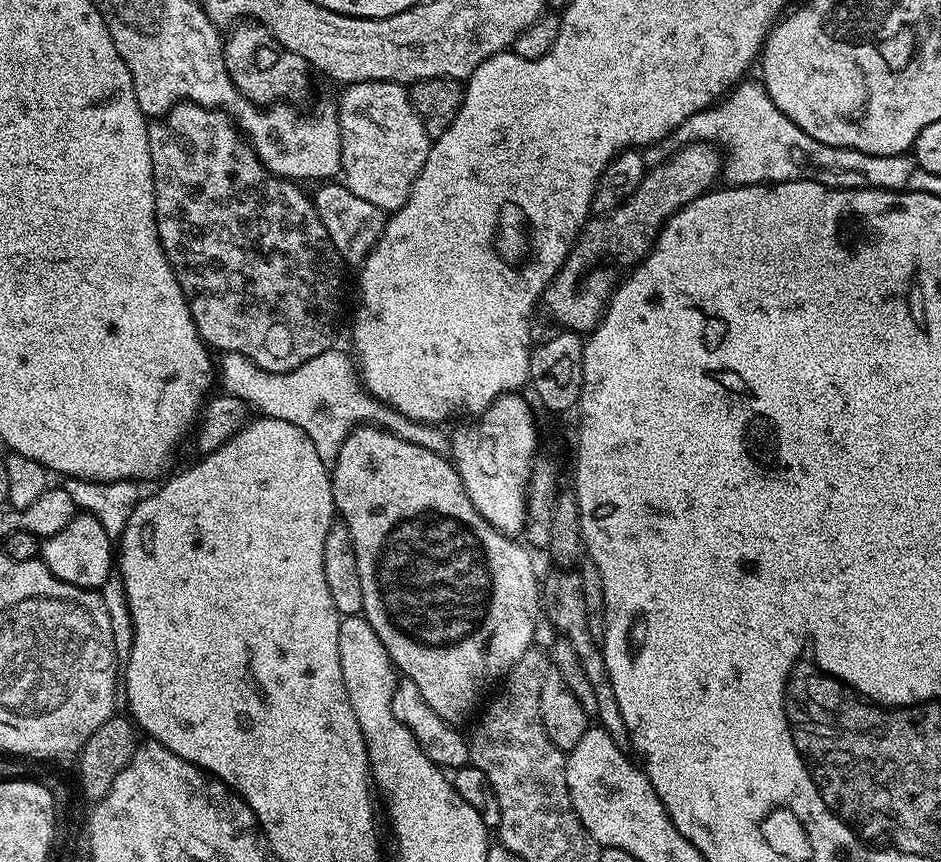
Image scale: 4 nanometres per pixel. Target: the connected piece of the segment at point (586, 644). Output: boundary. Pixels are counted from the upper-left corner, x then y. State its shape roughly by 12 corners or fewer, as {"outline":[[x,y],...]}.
{"outline":[[552,570],[542,608],[594,686],[599,727],[630,741],[601,645],[590,634],[582,578]]}

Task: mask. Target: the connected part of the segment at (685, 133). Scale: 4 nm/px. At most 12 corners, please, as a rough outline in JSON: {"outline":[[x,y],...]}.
{"outline":[[745,78],[672,133],[729,185],[907,189],[908,152],[826,146]]}

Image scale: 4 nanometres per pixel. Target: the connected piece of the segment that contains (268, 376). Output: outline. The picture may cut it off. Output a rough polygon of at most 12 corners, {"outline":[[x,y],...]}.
{"outline":[[339,346],[289,372],[223,353],[218,382],[306,438],[382,426],[447,457],[452,437],[363,387]]}

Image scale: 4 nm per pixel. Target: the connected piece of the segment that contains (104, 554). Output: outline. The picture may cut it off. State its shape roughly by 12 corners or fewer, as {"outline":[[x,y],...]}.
{"outline":[[88,511],[41,543],[39,559],[70,586],[100,590],[114,542]]}

